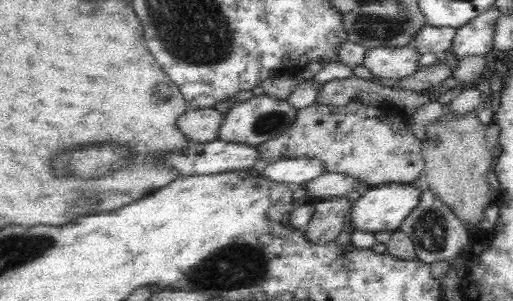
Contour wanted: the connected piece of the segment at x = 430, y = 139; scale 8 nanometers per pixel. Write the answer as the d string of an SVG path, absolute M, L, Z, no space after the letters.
M477 114L447 119L444 123L435 123L426 128L422 141L424 171L420 181L431 189L439 200L446 204L453 214L465 225L469 236L483 233L479 222L483 222L483 212L493 204L489 198L491 189L487 183L487 173L493 170L493 158L486 141L486 126L481 124Z

